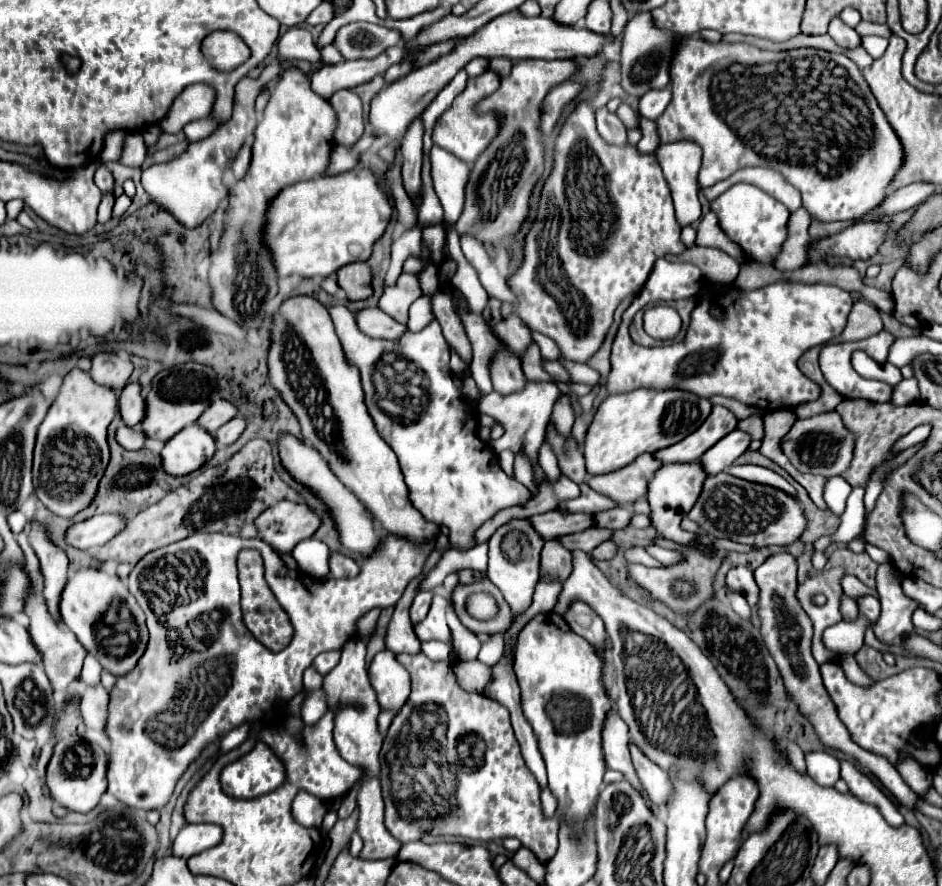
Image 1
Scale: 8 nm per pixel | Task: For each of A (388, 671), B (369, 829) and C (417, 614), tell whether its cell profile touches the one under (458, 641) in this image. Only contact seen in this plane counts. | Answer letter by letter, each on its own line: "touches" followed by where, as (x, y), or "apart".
A: apart
B: apart
C: apart

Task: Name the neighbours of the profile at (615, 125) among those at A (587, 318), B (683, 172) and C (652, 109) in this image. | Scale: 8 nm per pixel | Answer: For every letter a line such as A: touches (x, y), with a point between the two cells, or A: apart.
A: touches (602, 137)
B: apart
C: apart

